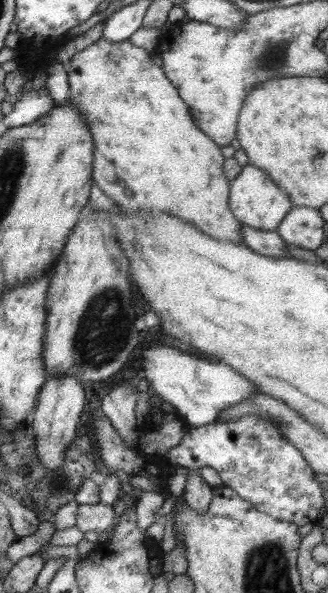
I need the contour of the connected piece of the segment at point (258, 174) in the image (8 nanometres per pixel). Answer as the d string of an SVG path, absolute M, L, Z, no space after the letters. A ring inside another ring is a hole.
M248 163L241 167L240 173L230 183L228 204L233 216L241 224L262 231L275 231L293 207L288 194L272 181L269 174Z

